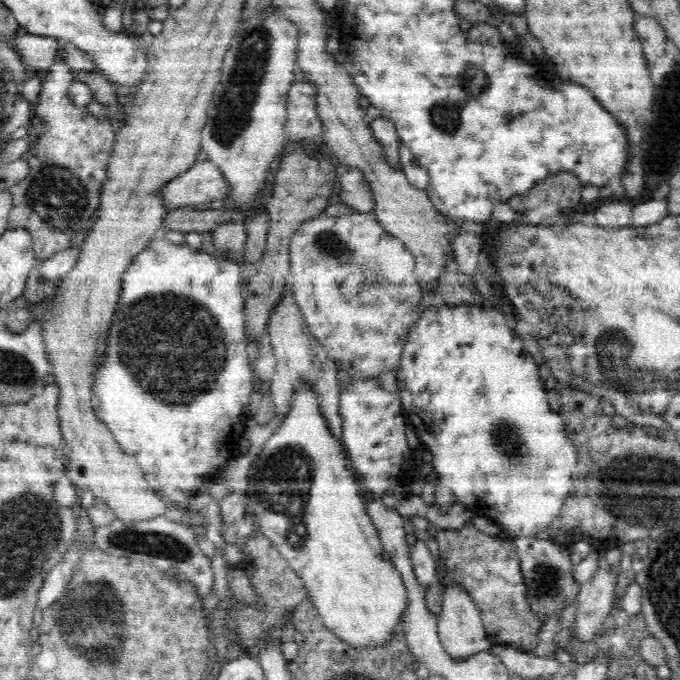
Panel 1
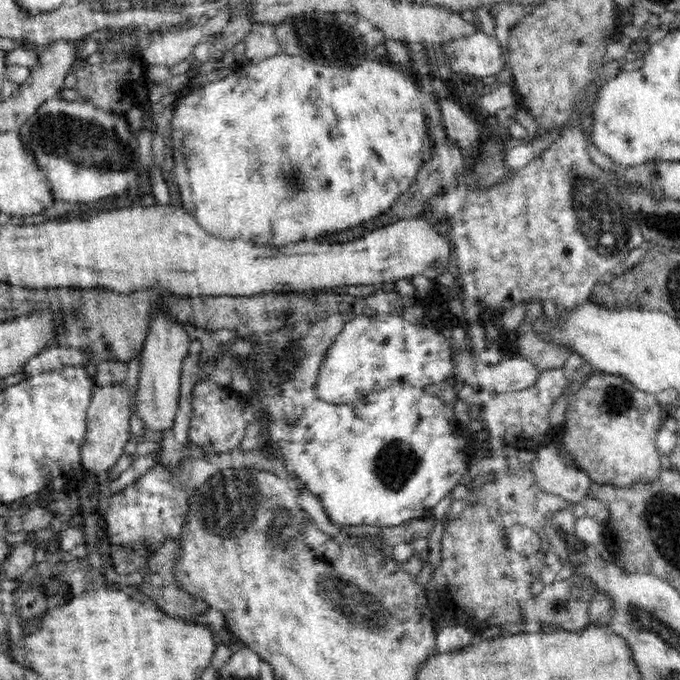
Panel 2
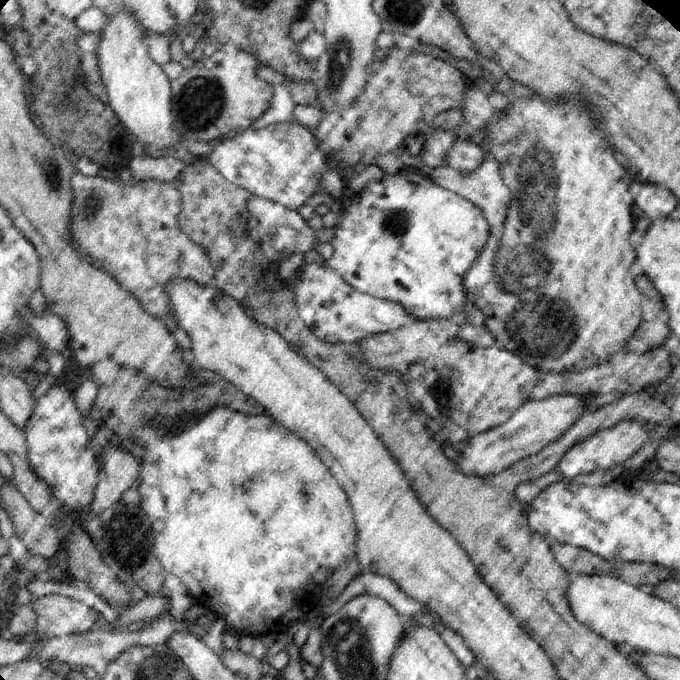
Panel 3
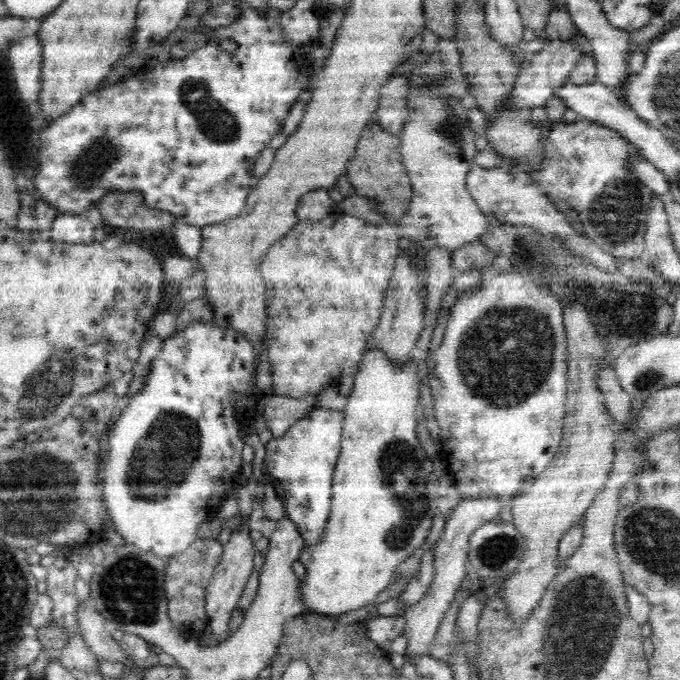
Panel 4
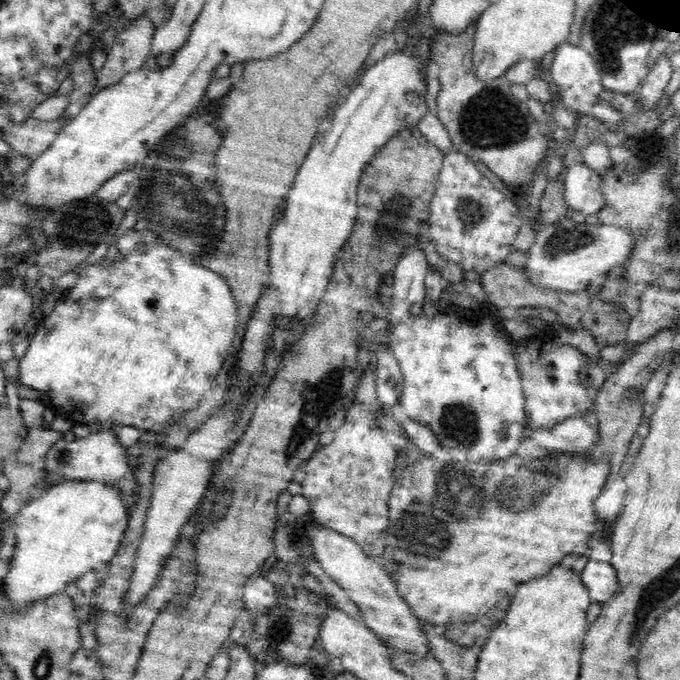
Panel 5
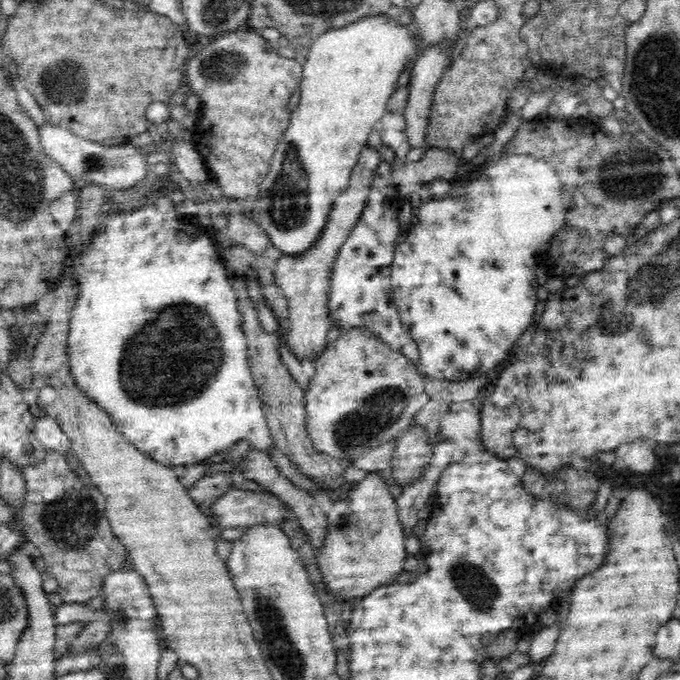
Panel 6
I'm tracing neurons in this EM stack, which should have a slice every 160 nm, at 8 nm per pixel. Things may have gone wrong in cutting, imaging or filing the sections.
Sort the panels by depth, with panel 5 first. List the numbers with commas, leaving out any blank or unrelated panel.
5, 3, 2, 6, 1, 4

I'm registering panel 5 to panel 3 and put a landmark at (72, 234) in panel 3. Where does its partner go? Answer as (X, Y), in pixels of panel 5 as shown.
(333, 52)

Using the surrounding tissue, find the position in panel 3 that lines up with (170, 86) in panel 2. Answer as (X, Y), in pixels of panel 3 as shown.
(261, 635)

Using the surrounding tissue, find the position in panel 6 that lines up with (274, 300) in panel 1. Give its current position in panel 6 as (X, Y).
(279, 385)

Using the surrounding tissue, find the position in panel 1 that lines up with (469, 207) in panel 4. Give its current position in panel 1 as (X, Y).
(210, 207)

